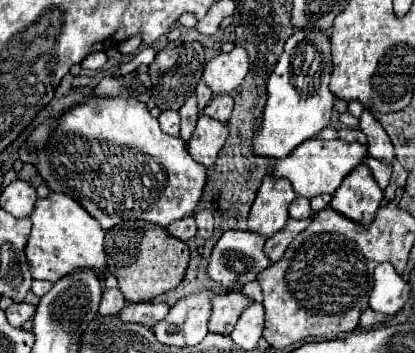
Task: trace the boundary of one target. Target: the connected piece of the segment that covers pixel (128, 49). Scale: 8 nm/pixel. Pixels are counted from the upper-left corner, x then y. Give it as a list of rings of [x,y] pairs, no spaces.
[[[136,34],[136,36],[130,36],[128,40],[120,42],[118,44],[118,50],[122,54],[136,54],[140,50],[140,46],[142,46],[142,38],[140,38],[140,34]]]

